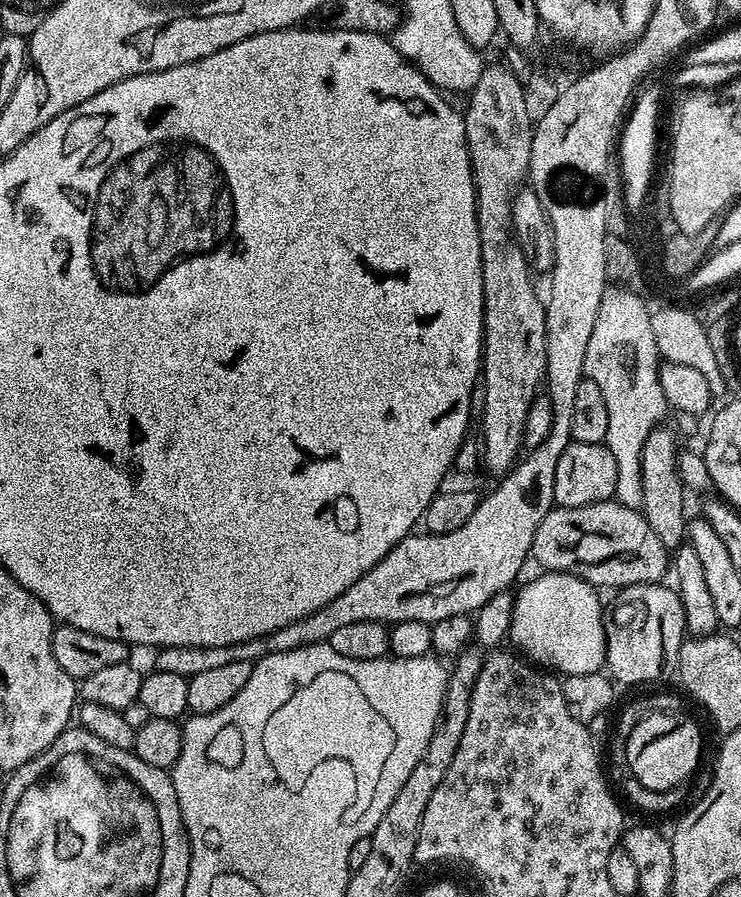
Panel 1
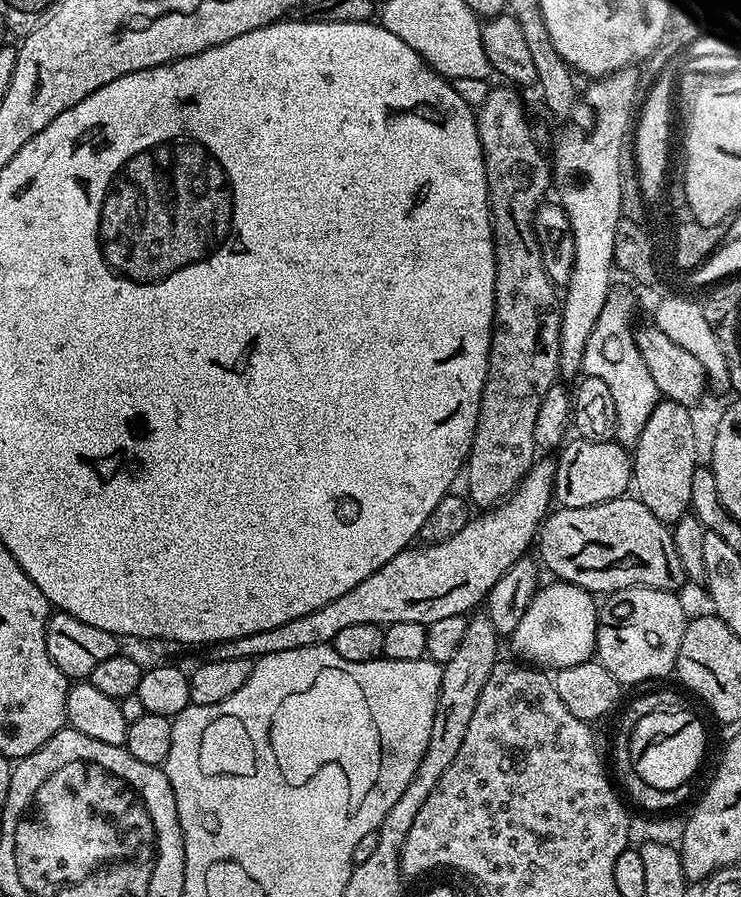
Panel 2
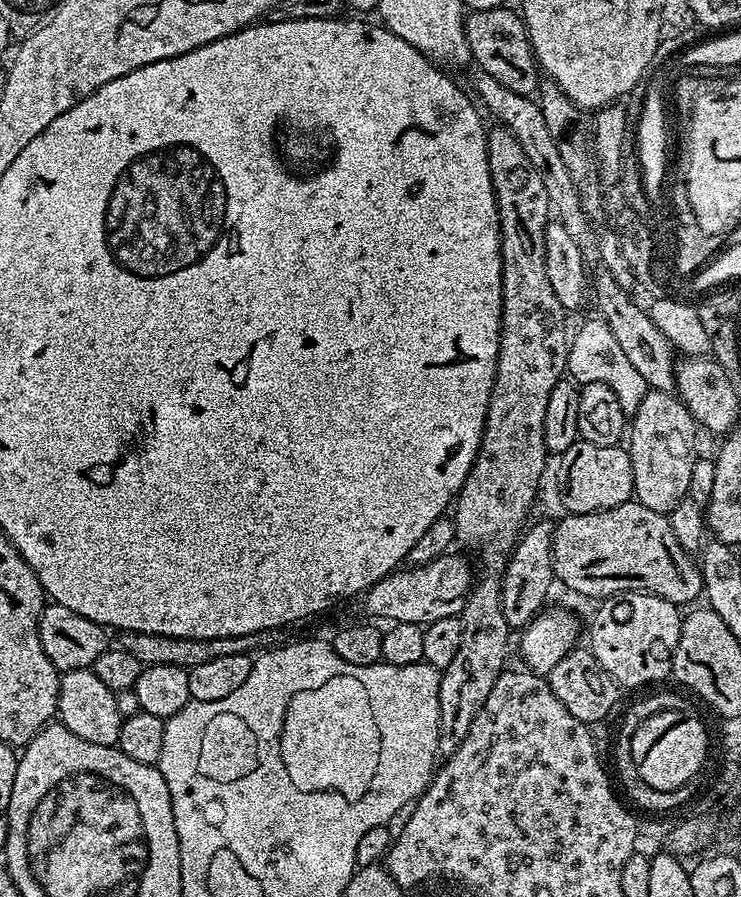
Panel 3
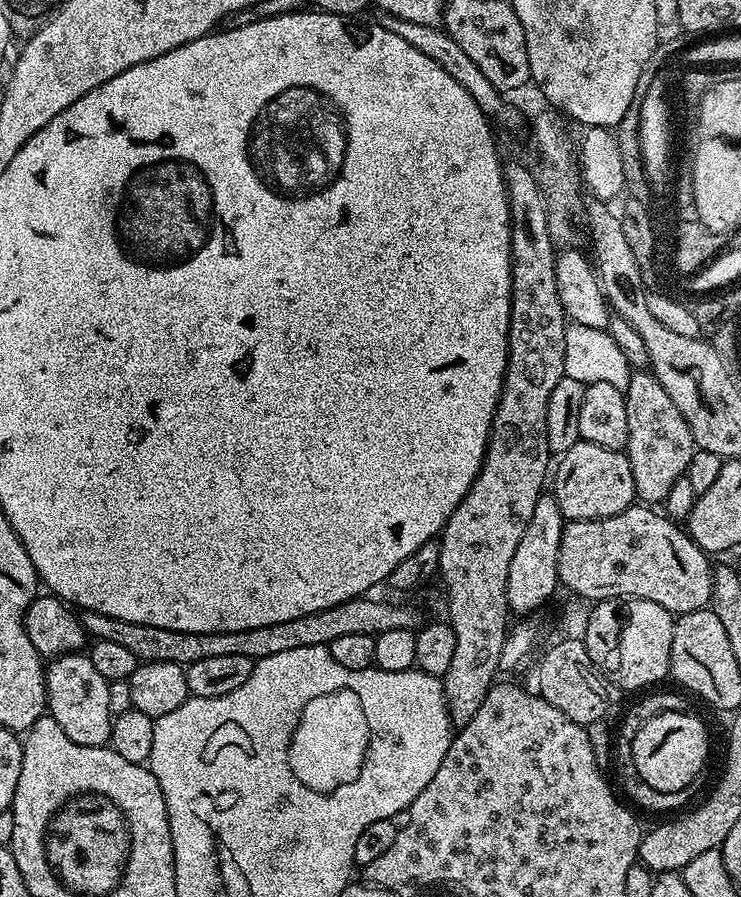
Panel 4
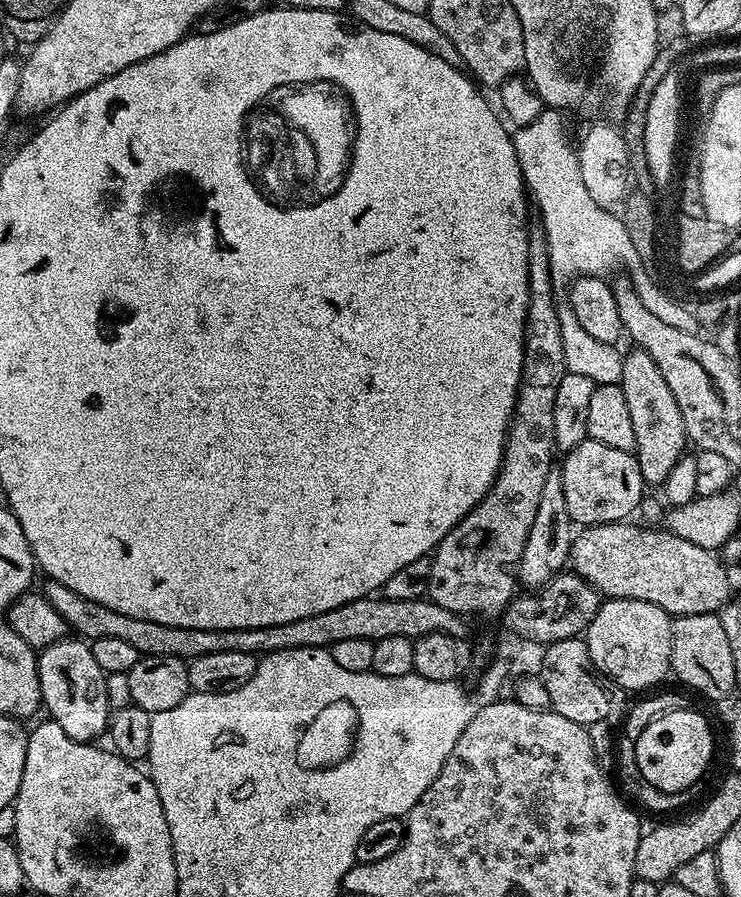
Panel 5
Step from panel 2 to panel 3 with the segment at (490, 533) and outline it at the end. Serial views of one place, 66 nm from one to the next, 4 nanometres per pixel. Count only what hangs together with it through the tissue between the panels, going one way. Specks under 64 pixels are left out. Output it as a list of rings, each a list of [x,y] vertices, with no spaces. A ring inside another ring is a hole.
[[[445,554],[424,568],[401,567],[383,576],[373,588],[363,593],[364,608],[377,621],[388,620],[392,624],[419,624],[427,626],[438,618],[459,616],[466,597],[474,587],[472,568],[460,556]]]

